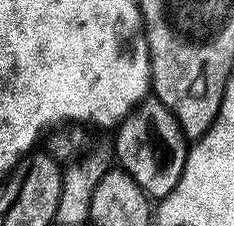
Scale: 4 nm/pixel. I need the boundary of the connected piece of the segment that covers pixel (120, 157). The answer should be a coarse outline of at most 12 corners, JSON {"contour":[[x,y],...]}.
{"contour":[[145,99],[114,156],[150,198],[169,196],[190,147],[171,110]]}

